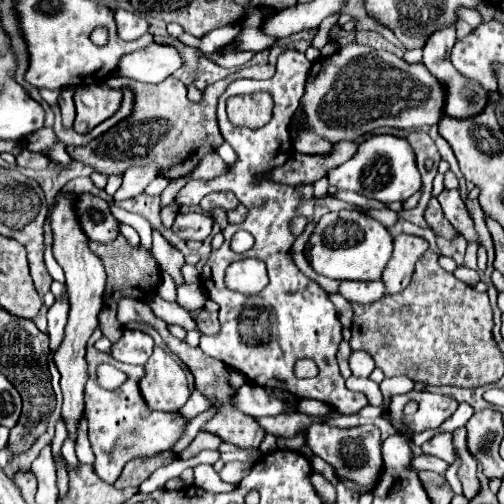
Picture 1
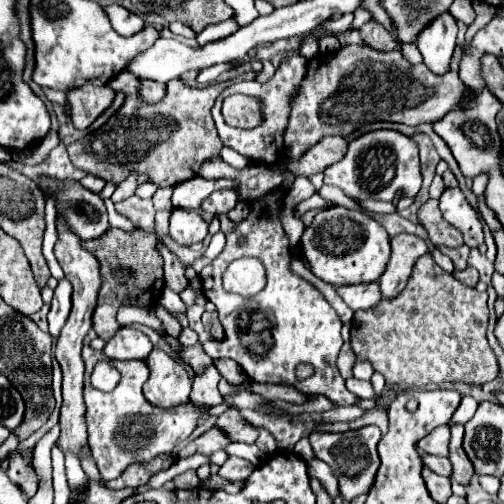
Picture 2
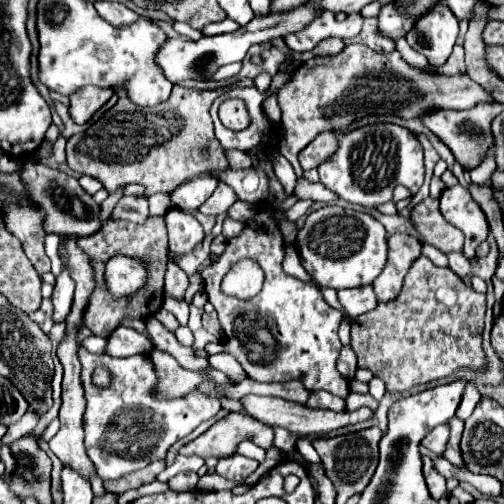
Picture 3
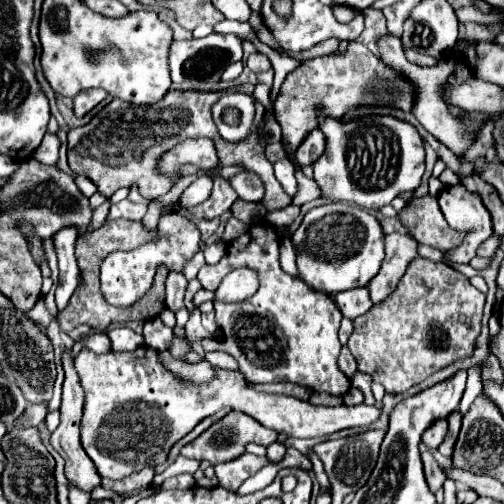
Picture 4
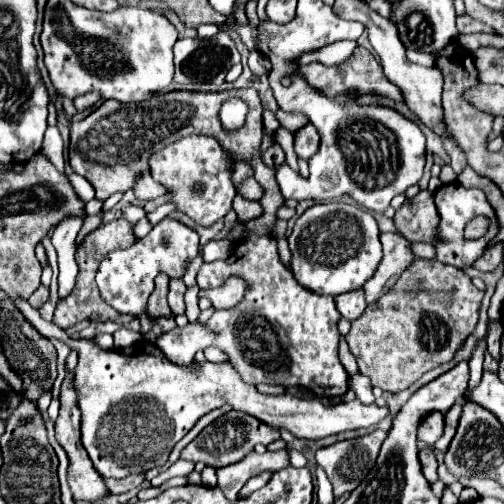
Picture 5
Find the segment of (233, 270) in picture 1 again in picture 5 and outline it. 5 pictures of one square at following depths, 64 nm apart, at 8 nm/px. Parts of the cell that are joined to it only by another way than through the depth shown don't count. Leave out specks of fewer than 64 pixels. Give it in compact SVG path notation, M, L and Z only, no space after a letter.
M232 278L232 280L228 280L228 284L224 284L216 290L200 290L199 296L209 299L216 310L228 310L242 300L244 290L246 290L246 284L242 280Z

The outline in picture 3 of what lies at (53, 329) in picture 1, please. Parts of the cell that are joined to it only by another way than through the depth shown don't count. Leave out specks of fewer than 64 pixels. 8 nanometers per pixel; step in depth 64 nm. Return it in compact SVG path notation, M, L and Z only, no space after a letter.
M62 266L62 272L56 278L56 286L54 286L54 294L52 294L52 302L54 302L54 322L64 322L70 306L72 306L72 298L74 298L74 280L70 276L70 270L66 266Z

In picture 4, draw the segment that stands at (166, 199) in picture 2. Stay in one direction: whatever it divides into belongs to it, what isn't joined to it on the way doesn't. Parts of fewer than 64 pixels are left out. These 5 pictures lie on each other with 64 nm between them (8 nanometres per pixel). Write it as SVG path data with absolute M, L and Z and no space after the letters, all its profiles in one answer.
M150 202L148 204L148 212L146 212L146 216L142 218L142 226L146 228L146 230L152 230L152 228L156 228L156 224L158 224L158 220L160 220L160 204L156 204L156 202Z

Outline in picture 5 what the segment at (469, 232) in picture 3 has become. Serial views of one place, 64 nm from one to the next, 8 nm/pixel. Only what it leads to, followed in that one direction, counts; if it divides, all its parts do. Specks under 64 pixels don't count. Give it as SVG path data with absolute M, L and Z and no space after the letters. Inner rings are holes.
M452 182L452 184L440 186L440 188L434 192L434 202L436 202L438 214L440 214L440 222L438 222L438 230L436 230L436 242L434 242L436 260L442 262L442 264L450 264L450 266L454 266L454 268L460 268L460 270L466 270L466 268L474 266L474 262L484 254L488 242L490 242L492 238L496 238L496 234L498 234L498 230L500 230L496 212L494 212L494 208L490 206L486 194L484 194L480 188L464 188L462 184ZM476 216L488 216L488 218L490 218L488 234L482 236L482 238L478 238L478 240L466 240L466 238L464 238L464 228L466 228L466 224L468 224L472 218L476 218Z

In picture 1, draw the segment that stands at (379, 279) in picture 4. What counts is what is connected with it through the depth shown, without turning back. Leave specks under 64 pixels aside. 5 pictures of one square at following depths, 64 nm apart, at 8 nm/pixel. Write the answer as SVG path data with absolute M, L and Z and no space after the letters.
M398 234L394 238L394 254L382 274L386 294L398 294L410 284L416 260L428 250L428 242L418 236Z

